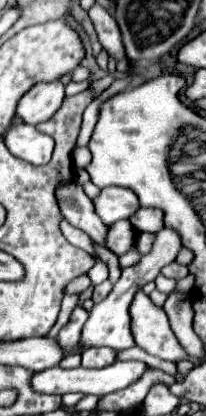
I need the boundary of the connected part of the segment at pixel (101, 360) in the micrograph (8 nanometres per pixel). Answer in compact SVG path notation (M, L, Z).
M90 347L82 353L82 367L108 367L116 361L118 351L110 347Z

